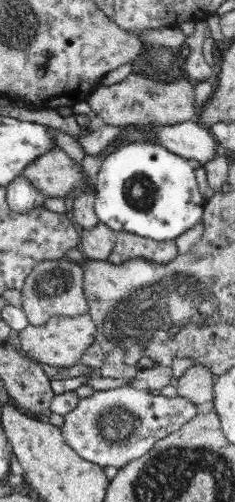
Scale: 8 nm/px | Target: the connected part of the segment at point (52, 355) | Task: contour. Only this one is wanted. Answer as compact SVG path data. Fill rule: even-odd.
M89 313L76 317L54 316L42 325L35 326L29 323L24 328L16 334L23 355L40 365L60 368L69 368L80 363L82 354L92 342L95 342L98 335L95 321Z

